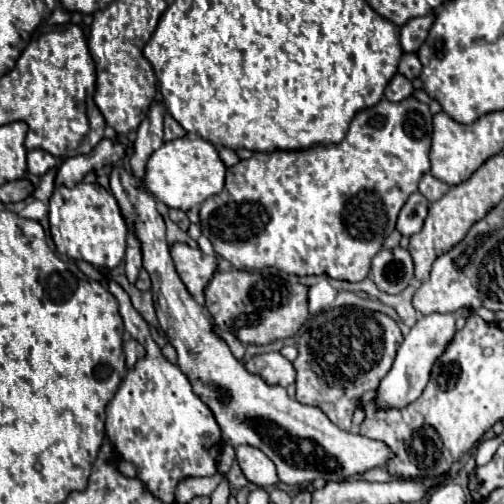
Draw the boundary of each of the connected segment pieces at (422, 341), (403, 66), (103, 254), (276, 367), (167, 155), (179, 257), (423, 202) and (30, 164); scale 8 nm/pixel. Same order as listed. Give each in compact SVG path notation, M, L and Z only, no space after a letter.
M433 313L433 315L425 315L421 321L417 321L415 327L405 337L405 341L399 345L395 363L393 363L389 375L385 375L385 379L381 381L381 387L377 389L377 405L383 409L389 409L389 407L401 409L401 407L413 403L415 399L419 399L419 395L423 393L423 389L429 381L433 363L443 355L447 345L453 341L453 335L455 335L453 313Z
M403 53L401 63L399 63L399 73L405 75L407 79L415 79L421 75L421 63L415 53Z
M77 183L73 189L57 187L49 201L49 225L56 251L63 255L107 269L115 269L123 261L127 223L115 197L97 183Z
M281 353L255 355L245 363L245 369L259 375L267 385L287 387L295 381L295 369Z
M185 135L181 139L165 141L157 151L153 151L145 165L143 183L167 207L189 211L193 205L201 205L205 199L221 191L225 183L225 171L227 167L223 165L215 147L209 141L197 135L193 139L191 135Z
M175 243L171 247L171 257L175 263L175 269L185 283L187 291L201 301L203 291L207 283L211 281L215 273L215 257L205 255L201 249L193 249L185 243Z
M413 193L403 209L399 211L399 219L397 219L397 231L401 235L413 235L413 233L419 233L421 227L423 227L423 221L427 217L427 207L429 207L429 201L421 195L421 193Z
M35 149L35 151L27 153L27 169L33 175L43 175L49 169L53 169L55 165L57 165L57 159L43 149Z

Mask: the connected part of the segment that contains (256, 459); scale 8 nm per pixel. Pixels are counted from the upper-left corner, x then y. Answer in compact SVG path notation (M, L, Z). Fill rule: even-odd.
M239 445L235 449L235 455L237 455L237 461L239 461L245 477L251 483L255 483L259 487L271 487L279 481L273 461L263 451L249 447L249 445Z

